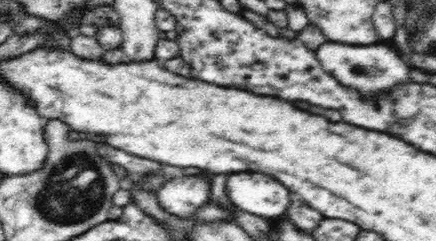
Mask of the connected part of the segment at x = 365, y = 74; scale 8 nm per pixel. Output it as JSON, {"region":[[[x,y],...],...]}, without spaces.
{"region":[[[326,41],[315,52],[321,67],[328,74],[335,76],[335,79],[339,79],[339,83],[359,89],[363,93],[371,91],[381,95],[383,91],[389,91],[391,87],[409,81],[409,71],[412,67],[406,62],[403,63],[404,58],[401,53],[393,47],[395,46],[391,42],[385,41],[373,43],[369,47]]]}

